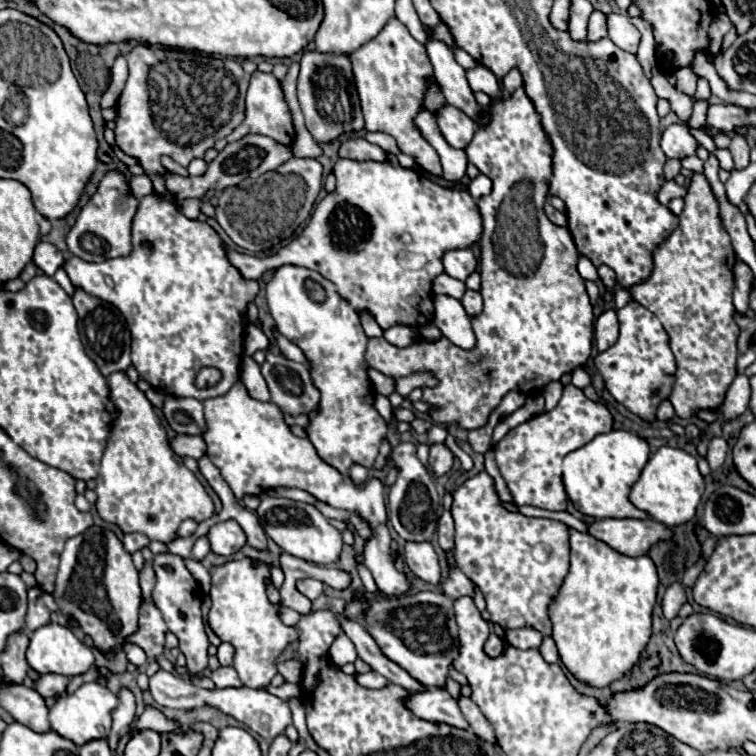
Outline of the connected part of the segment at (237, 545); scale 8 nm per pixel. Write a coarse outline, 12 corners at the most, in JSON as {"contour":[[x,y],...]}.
{"contour":[[235,520],[211,526],[211,550],[221,556],[239,552],[247,542]]}

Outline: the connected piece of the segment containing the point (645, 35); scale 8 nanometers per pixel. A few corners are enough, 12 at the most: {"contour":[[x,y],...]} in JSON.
{"contour":[[631,18],[641,32],[639,62],[651,78],[659,60],[655,56],[653,28],[643,18]]}

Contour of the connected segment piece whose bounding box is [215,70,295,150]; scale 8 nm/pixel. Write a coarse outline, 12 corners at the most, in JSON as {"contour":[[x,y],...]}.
{"contour":[[255,70],[245,120],[215,150],[247,134],[293,146],[295,126],[279,80]]}

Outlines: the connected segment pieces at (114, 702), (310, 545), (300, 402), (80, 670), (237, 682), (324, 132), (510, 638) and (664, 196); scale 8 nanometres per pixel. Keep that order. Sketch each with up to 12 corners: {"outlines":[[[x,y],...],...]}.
{"outlines":[[[89,682],[49,710],[51,730],[77,746],[107,738],[119,706]],[[259,494],[257,518],[287,554],[337,562],[341,532],[313,506]],[[267,352],[261,374],[287,414],[319,404],[309,368]],[[69,626],[37,628],[27,662],[37,674],[85,674],[95,658]],[[221,666],[211,674],[217,688],[241,688],[233,666]],[[303,50],[297,98],[317,142],[363,130],[347,54]],[[533,628],[505,630],[507,644],[539,648],[543,636]],[[667,180],[657,200],[669,204],[677,196],[685,196],[687,190],[675,180]]]}

